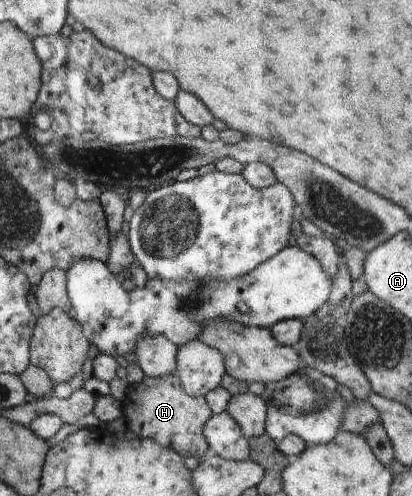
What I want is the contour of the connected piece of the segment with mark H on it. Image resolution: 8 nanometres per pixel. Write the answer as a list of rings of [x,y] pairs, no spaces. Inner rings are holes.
[[[177,374],[157,378],[144,375],[140,383],[129,384],[121,403],[127,428],[139,438],[153,439],[163,446],[171,446],[183,458],[193,456],[203,459],[203,454],[207,452],[203,429],[213,411],[205,397],[192,397],[186,393],[182,379]]]

